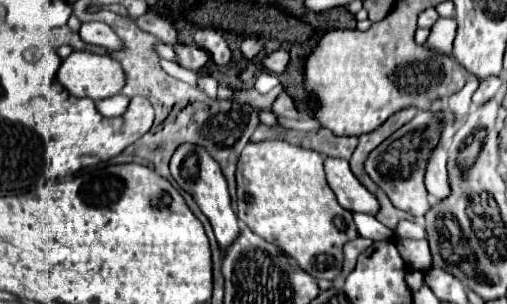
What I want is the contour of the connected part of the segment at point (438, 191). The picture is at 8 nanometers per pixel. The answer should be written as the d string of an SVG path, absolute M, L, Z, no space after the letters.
M436 147L432 153L432 159L428 163L428 169L426 169L426 189L436 201L446 199L448 191L452 191L448 187L446 163L448 163L448 155L444 155L444 149Z

